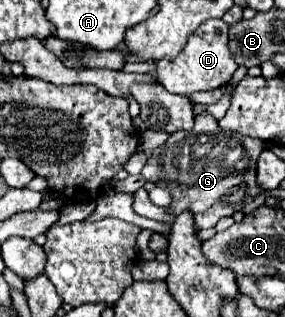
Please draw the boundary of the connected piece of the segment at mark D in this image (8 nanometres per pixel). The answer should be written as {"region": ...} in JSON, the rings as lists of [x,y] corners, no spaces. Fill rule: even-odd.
{"region":[[[209,19],[207,23],[203,23],[203,27],[199,27],[191,35],[185,49],[173,61],[161,59],[157,63],[157,81],[169,93],[177,93],[177,95],[211,91],[211,89],[225,85],[237,69],[237,63],[235,63],[235,59],[227,47],[227,35],[229,35],[227,29],[229,29],[229,25],[223,19]]]}

